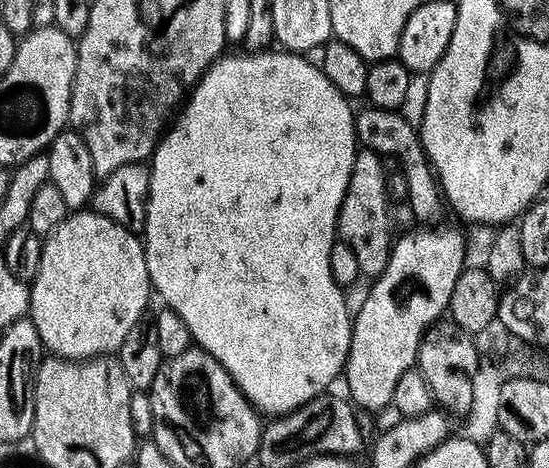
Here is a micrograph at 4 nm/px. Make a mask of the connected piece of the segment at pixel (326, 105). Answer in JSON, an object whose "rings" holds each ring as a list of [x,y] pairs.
{"rings":[[[287,51],[239,52],[233,57],[220,56],[204,72],[200,82],[183,102],[179,110],[180,118],[179,113],[175,118],[176,126],[174,121],[152,152],[148,214],[142,240],[153,290],[158,297],[160,293],[163,304],[173,309],[186,322],[186,327],[190,327],[193,342],[214,355],[214,359],[218,359],[222,367],[226,367],[236,386],[261,414],[283,415],[292,413],[299,405],[305,405],[310,399],[321,396],[331,386],[328,384],[343,374],[350,351],[353,314],[350,309],[348,313],[348,305],[344,302],[345,290],[334,283],[330,275],[330,247],[338,240],[338,211],[342,207],[342,195],[346,195],[346,183],[350,183],[350,167],[354,167],[358,152],[356,118],[354,109],[348,106],[351,105],[349,98],[343,97],[338,87],[334,87],[334,83],[326,79],[319,64],[312,62],[311,65],[307,56]]]}

